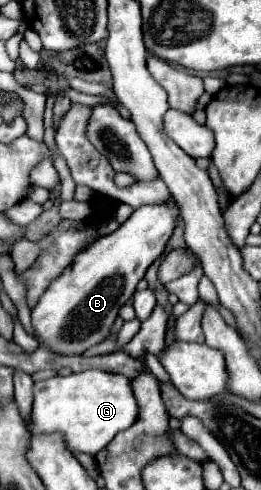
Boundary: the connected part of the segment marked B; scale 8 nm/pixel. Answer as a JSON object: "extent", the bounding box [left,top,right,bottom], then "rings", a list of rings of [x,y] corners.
{"extent":[32,197,180,355],"rings":[[[172,197],[164,203],[142,205],[114,233],[96,239],[86,251],[78,253],[74,263],[62,273],[62,277],[58,277],[50,285],[50,289],[44,293],[44,297],[38,301],[36,309],[32,311],[34,331],[44,341],[44,347],[62,355],[80,355],[88,347],[102,343],[108,337],[114,319],[118,317],[120,307],[134,295],[136,285],[144,277],[146,269],[164,253],[166,243],[172,237],[178,219],[180,219],[180,209]]]}

